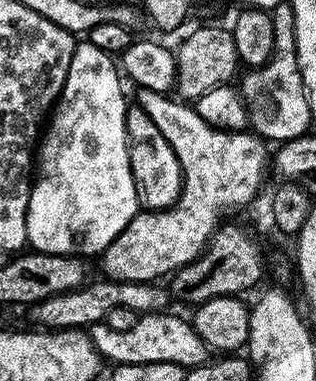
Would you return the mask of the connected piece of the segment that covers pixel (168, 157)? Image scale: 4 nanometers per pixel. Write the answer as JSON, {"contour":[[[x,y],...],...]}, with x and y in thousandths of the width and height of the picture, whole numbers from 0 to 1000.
{"contour":[[[430,270],[402,273],[399,281],[399,362],[405,365],[411,446],[440,541],[462,554],[541,549],[576,507],[570,417],[557,417],[557,396],[544,396],[544,375],[519,365],[506,333],[481,323],[468,291],[456,291]]]}

